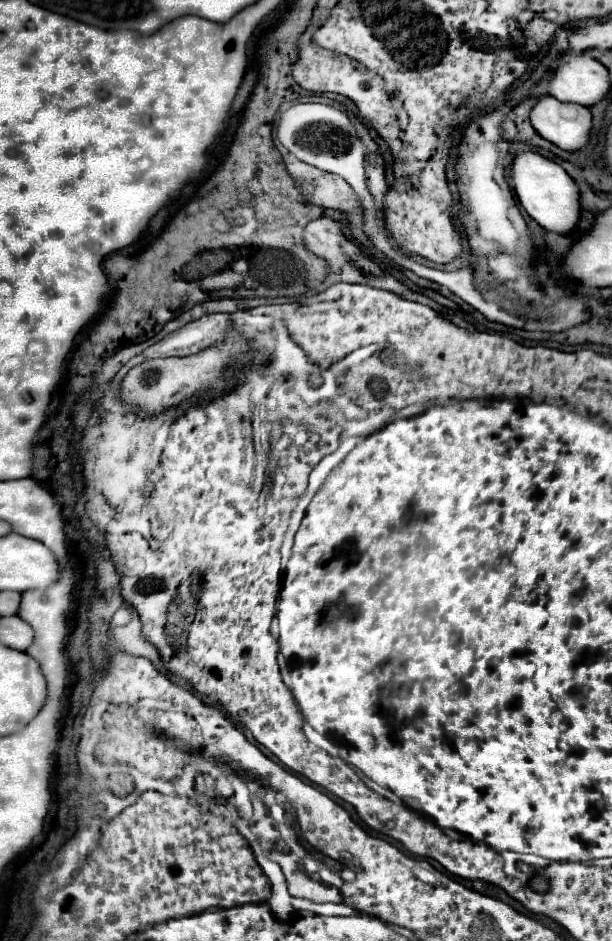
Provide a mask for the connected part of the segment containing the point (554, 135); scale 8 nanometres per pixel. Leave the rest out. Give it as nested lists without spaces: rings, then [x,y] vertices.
[[[544,95],[530,109],[530,123],[550,143],[564,151],[576,151],[590,139],[592,115],[588,107],[560,103],[552,95]]]

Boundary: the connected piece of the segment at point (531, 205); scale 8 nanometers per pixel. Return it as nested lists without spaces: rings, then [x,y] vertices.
[[[534,151],[516,153],[512,159],[512,183],[514,183],[518,201],[542,229],[558,233],[558,235],[568,235],[576,227],[580,219],[578,185],[570,179],[570,175],[558,163]]]

